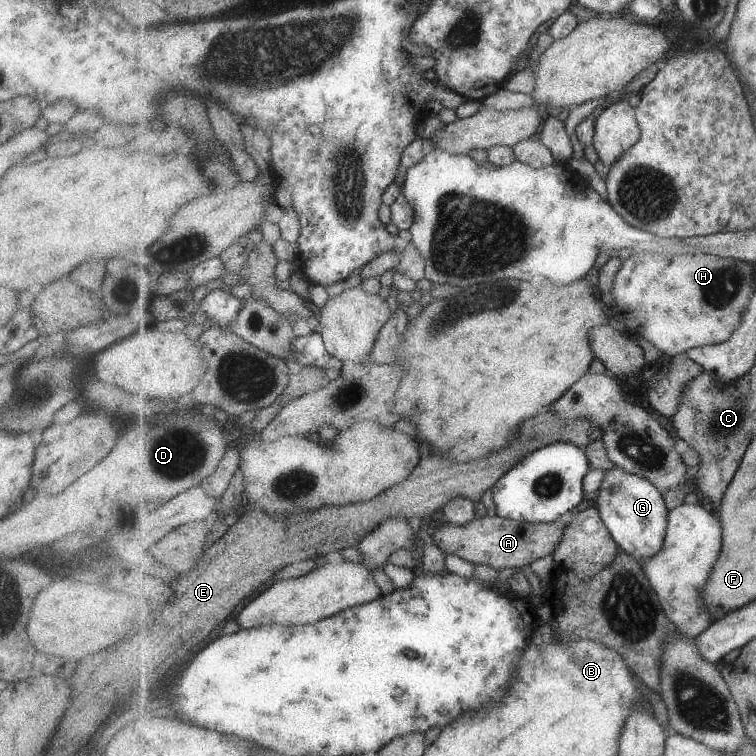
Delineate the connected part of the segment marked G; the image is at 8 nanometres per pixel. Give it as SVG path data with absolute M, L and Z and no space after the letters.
M619 466L605 472L598 491L596 506L599 507L607 530L620 548L642 562L657 556L665 546L671 511L671 507L665 502L664 492L652 481L627 472Z

